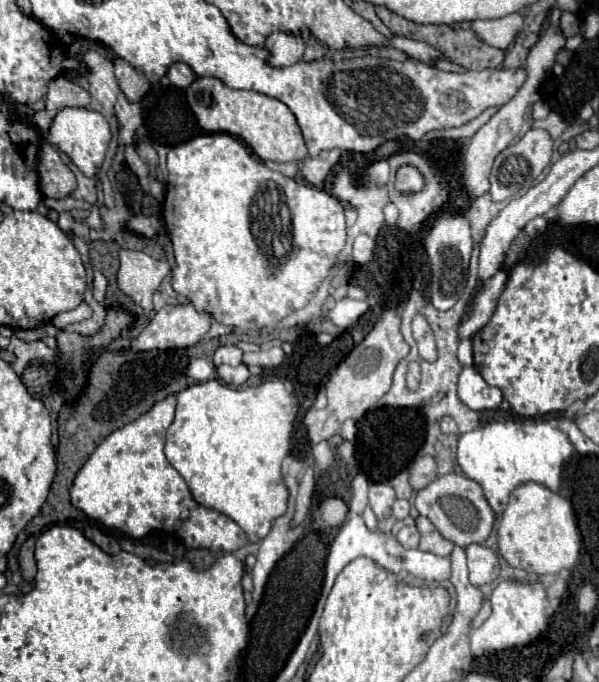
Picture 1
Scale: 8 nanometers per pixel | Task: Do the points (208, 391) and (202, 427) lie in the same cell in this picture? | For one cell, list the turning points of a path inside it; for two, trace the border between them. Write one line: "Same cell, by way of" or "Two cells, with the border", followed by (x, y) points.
Same cell, by way of (203, 417)

